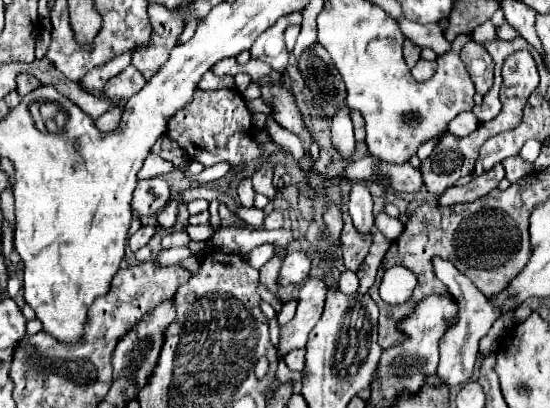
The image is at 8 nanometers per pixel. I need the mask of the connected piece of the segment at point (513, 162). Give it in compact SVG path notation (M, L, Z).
M510 156L510 158L502 160L502 166L504 166L504 170L506 170L506 178L508 178L512 184L518 182L518 178L530 174L530 170L534 170L534 166L532 166L530 162L522 160L520 156Z

